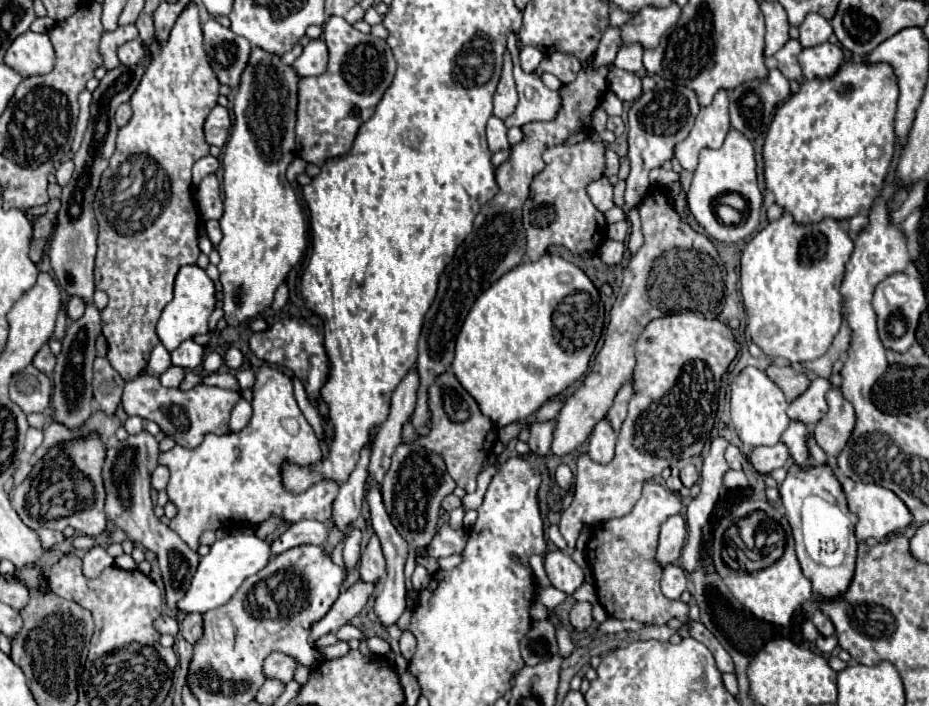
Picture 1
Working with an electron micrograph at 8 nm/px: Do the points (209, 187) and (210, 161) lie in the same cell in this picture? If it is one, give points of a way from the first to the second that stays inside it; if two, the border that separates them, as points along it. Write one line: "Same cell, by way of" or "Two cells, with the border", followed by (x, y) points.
Two cells, with the border (194, 188), (197, 188), (200, 185), (200, 182), (206, 176), (209, 176), (210, 174), (215, 174)

